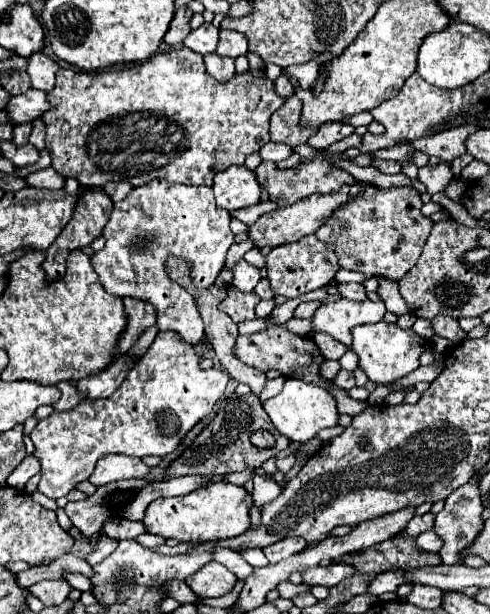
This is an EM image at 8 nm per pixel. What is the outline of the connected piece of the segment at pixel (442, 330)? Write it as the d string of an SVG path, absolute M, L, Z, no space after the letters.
M438 315L438 317L432 319L432 327L434 327L436 335L446 337L446 339L450 339L454 343L462 343L464 337L466 337L466 333L458 327L458 321L454 317L442 317L442 315Z

